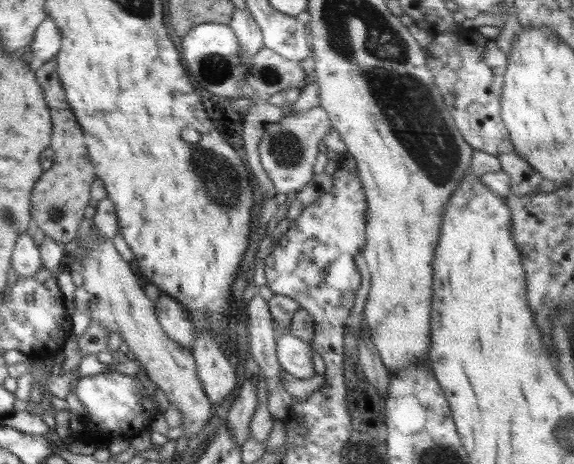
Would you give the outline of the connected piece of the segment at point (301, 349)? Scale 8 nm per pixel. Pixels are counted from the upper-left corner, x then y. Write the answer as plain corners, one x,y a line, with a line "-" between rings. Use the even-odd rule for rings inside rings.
288,334
278,335
277,357
282,370
298,379
310,379
315,376
313,347
310,342

